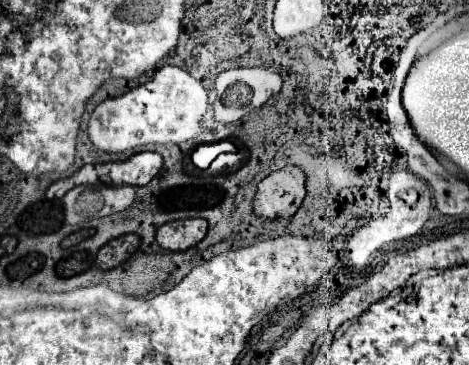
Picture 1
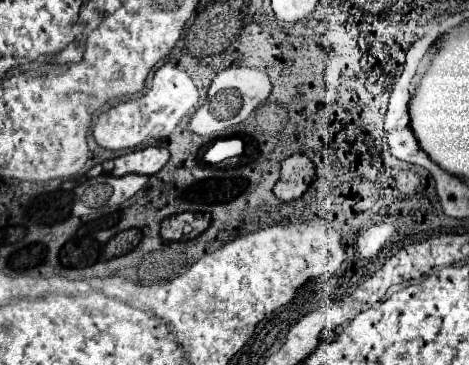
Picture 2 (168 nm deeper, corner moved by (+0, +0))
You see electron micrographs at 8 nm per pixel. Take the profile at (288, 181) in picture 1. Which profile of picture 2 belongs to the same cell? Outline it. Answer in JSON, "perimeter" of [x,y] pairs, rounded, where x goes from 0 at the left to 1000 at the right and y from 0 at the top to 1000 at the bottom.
{"perimeter":[[[627,422],[601,444],[597,488],[580,526],[593,548],[618,553],[640,542],[652,526],[652,515],[665,504],[665,493],[670,493],[665,444],[644,422]]]}

